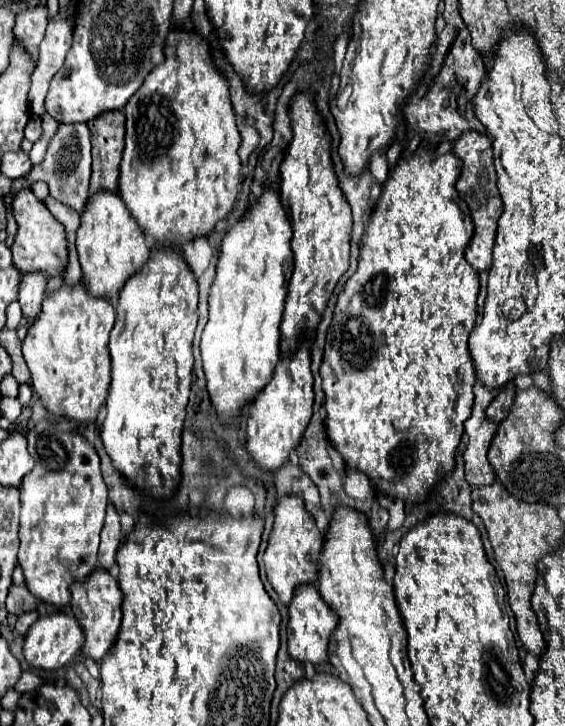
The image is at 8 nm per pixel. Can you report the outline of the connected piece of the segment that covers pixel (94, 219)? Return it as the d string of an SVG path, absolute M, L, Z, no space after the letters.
M100 191L88 199L88 205L80 213L80 227L76 231L76 249L82 265L82 279L88 285L90 295L106 295L116 303L120 287L126 283L126 277L134 275L150 257L146 237L142 227L128 213L118 191Z

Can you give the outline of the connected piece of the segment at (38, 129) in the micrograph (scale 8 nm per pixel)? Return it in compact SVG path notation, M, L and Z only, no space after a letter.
M32 117L32 119L28 121L26 131L24 131L24 137L26 137L28 141L36 143L36 141L40 139L40 135L42 135L42 125L40 125L40 123L42 123L42 121L40 121L40 117Z

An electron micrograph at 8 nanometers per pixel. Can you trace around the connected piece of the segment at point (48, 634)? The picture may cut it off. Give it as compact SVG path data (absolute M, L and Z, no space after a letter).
M52 613L46 617L40 617L30 631L26 633L26 643L24 643L24 657L32 667L40 667L40 669L58 669L68 665L82 649L84 645L84 633L82 627L78 623L78 619L72 613Z

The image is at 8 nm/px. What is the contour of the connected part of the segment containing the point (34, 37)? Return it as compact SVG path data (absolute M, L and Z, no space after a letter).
M38 3L32 9L26 9L16 15L14 35L22 47L28 47L28 53L38 59L38 45L44 39L44 31L48 25L48 7Z

